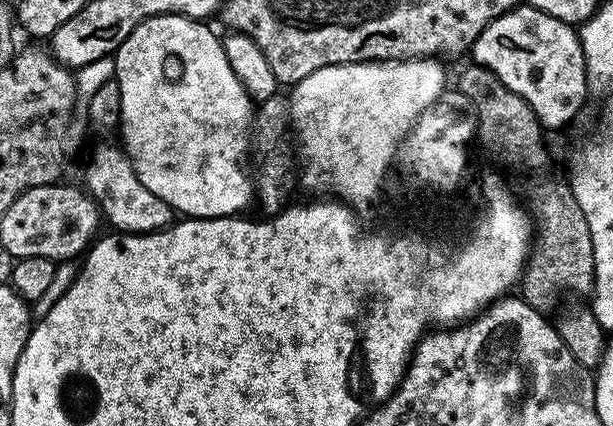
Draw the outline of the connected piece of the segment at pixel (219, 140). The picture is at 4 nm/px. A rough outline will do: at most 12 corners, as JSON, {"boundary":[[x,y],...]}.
{"boundary":[[150,16],[113,53],[145,186],[246,213],[257,108],[223,41]]}

